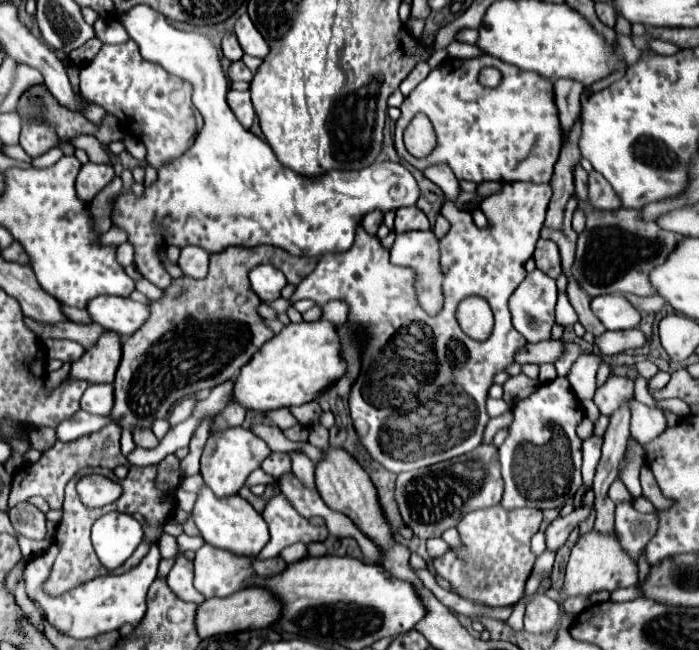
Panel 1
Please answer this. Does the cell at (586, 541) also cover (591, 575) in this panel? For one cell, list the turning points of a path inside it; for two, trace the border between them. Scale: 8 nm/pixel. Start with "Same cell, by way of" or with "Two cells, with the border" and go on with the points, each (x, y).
Same cell, by way of (592, 558)

